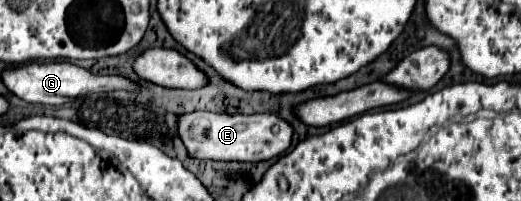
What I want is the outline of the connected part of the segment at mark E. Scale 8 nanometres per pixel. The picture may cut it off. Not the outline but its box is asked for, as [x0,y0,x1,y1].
[179,111,293,161]

